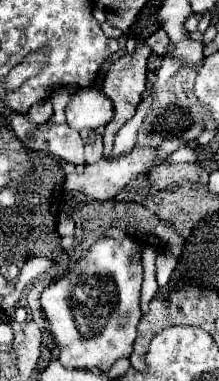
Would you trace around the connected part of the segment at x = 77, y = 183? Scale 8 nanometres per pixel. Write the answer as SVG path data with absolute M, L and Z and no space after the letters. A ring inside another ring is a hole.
M134 148L116 160L102 158L96 164L88 164L82 174L68 174L64 188L78 190L86 200L110 200L130 182L130 178L150 172L154 160L154 148Z

